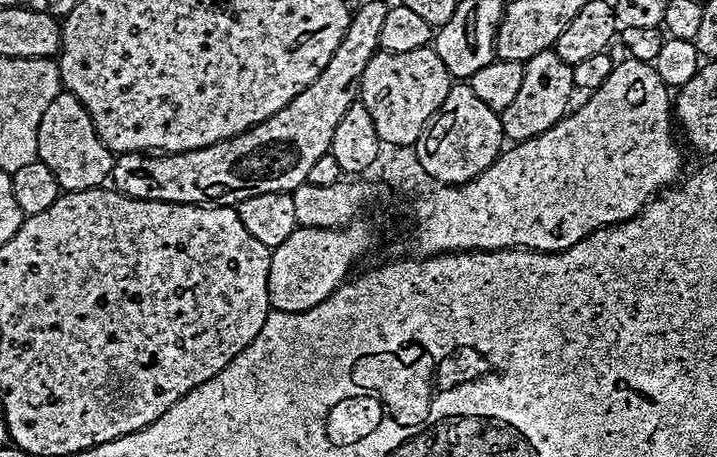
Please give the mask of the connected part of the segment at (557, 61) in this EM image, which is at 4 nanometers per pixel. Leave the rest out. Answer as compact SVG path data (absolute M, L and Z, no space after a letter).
M555 50L534 54L534 58L523 61L523 66L522 86L518 89L518 95L514 97L514 102L510 102L510 106L506 106L506 110L499 112L500 125L508 142L529 140L538 134L546 134L546 130L568 115L568 103L574 95L572 65L562 62Z

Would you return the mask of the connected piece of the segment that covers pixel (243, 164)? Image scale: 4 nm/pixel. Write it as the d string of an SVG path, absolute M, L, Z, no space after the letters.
M329 66L310 82L302 94L298 94L278 114L266 118L262 123L247 128L242 134L232 136L217 144L211 144L189 152L169 152L153 154L151 152L122 152L112 161L111 183L117 192L125 192L130 198L139 200L161 200L171 204L198 204L201 206L238 206L254 194L271 192L293 192L299 184L307 181L314 162L329 155L334 130L342 122L342 114L357 103L360 95L360 79L363 67L336 68Z

